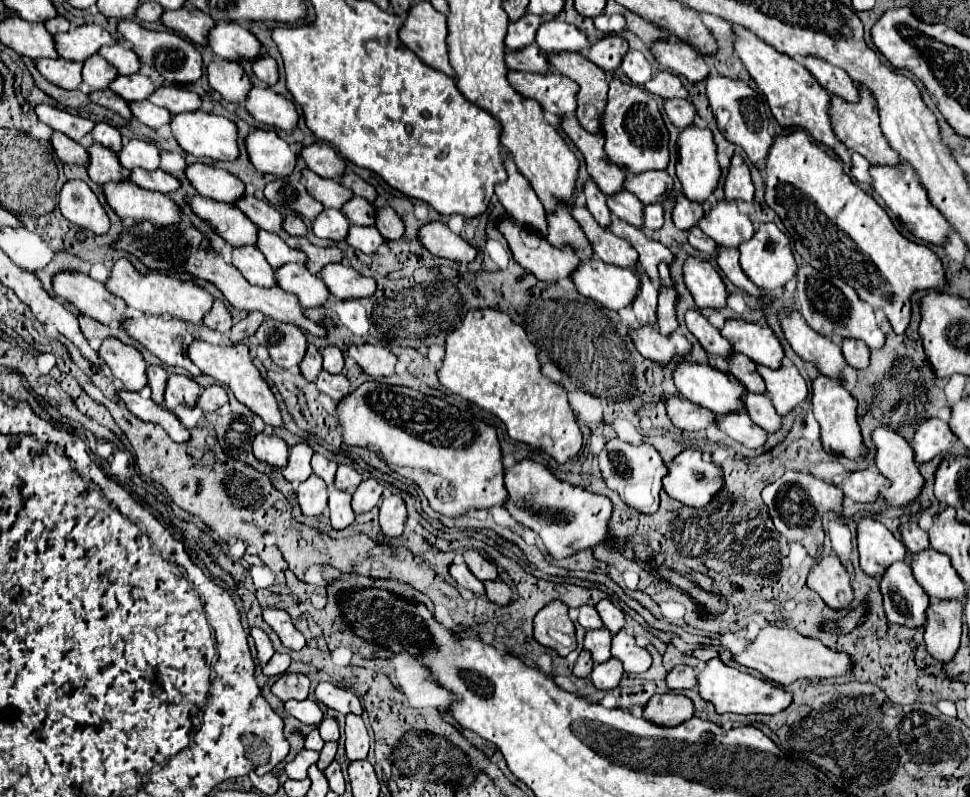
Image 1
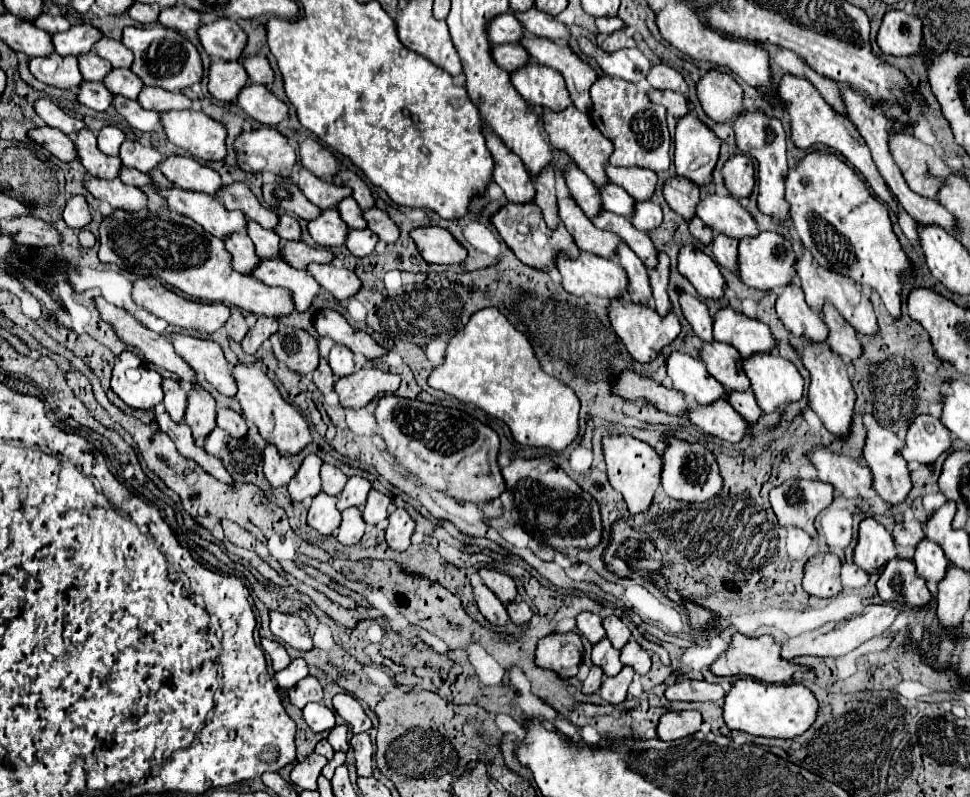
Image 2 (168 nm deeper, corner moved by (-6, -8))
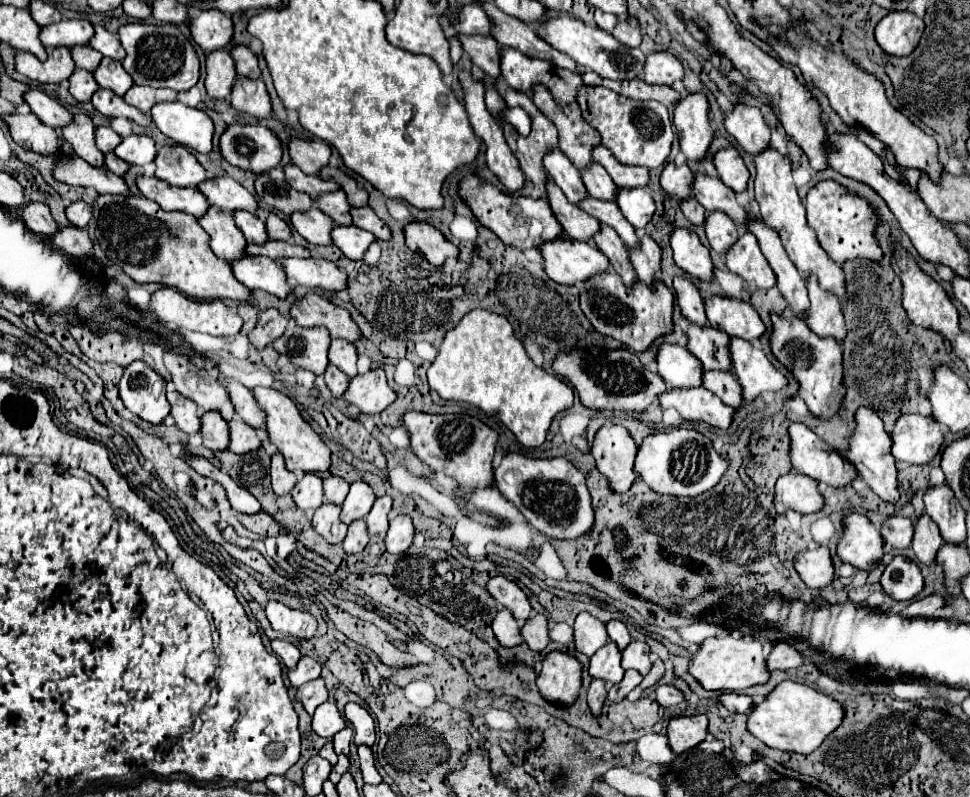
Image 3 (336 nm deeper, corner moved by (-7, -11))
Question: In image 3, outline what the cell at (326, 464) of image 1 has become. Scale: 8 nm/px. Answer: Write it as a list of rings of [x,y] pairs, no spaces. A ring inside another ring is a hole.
[[[326,477],[324,479],[324,497],[328,503],[334,503],[334,505],[342,505],[344,499],[346,499],[346,493],[348,493],[348,483],[342,479],[342,477]]]

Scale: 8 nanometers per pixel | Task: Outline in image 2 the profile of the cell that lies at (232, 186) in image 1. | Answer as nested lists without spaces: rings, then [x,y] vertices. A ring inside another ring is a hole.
[[[167,156],[161,160],[159,170],[165,174],[167,180],[171,180],[175,186],[183,190],[193,192],[205,192],[215,196],[215,192],[223,186],[219,174],[207,166],[201,166],[195,158],[189,156]]]

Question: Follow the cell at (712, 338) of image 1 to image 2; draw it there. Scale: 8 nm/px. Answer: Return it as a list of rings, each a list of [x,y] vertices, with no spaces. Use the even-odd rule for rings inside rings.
[[[687,292],[679,294],[679,304],[681,304],[683,316],[691,324],[693,332],[701,340],[713,340],[713,334],[711,334],[713,332],[713,318],[709,316],[707,306],[699,298],[695,298],[695,296],[687,294]]]

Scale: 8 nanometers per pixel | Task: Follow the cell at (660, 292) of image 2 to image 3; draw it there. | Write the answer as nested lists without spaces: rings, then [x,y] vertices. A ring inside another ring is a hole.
[[[646,233],[640,235],[640,247],[630,249],[630,259],[632,259],[632,265],[636,269],[638,279],[644,281],[648,287],[652,287],[652,291],[654,291],[654,285],[658,281],[656,275],[660,271],[660,257],[662,257],[660,247]]]

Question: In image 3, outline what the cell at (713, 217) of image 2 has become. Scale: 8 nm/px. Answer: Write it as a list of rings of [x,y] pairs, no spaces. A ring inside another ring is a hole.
[[[696,175],[692,195],[706,209],[706,213],[724,211],[728,217],[732,217],[736,221],[736,225],[746,227],[746,223],[748,223],[746,209],[742,209],[736,203],[734,191],[730,187],[726,187],[720,179],[714,179],[708,175]]]

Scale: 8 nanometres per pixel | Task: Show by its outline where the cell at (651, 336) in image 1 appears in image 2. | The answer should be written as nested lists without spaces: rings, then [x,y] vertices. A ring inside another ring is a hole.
[[[623,296],[611,300],[611,304],[607,308],[607,314],[609,314],[609,322],[611,322],[615,334],[621,338],[621,342],[625,344],[625,348],[629,350],[629,354],[637,362],[655,360],[655,356],[661,352],[661,348],[669,346],[677,338],[677,334],[681,330],[681,324],[679,324],[677,316],[673,314],[673,310],[667,312],[667,316],[661,318],[653,306],[635,304],[631,300],[625,300]]]

